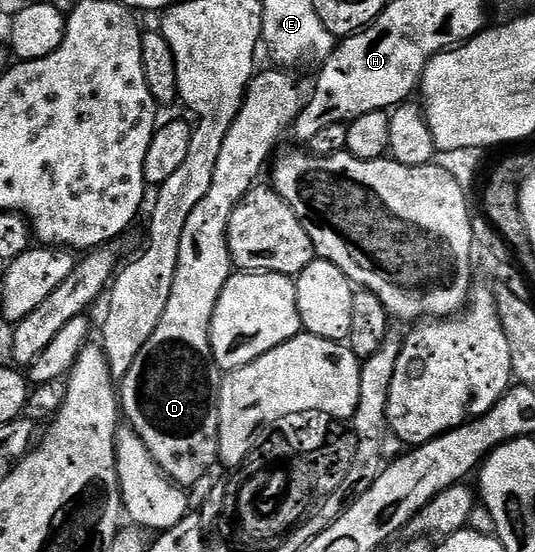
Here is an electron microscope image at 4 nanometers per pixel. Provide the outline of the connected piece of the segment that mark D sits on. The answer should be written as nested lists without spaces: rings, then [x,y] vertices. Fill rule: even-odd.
[[[281,67],[269,68],[263,73],[262,70],[255,72],[250,80],[242,106],[230,130],[224,135],[224,147],[220,147],[220,159],[216,159],[212,187],[208,187],[208,195],[196,203],[196,211],[192,211],[192,215],[188,215],[188,223],[184,223],[168,307],[164,307],[164,315],[156,331],[152,331],[152,339],[140,347],[140,355],[136,355],[132,367],[128,367],[128,375],[120,381],[121,416],[143,441],[166,477],[181,487],[189,487],[196,479],[209,474],[218,461],[218,393],[222,390],[224,373],[212,355],[210,324],[220,291],[224,291],[227,279],[232,276],[232,262],[226,246],[228,219],[242,196],[257,182],[254,180],[261,175],[266,160],[267,165],[271,160],[282,132],[293,126],[304,104],[304,93],[298,90],[294,82],[295,74]]]

